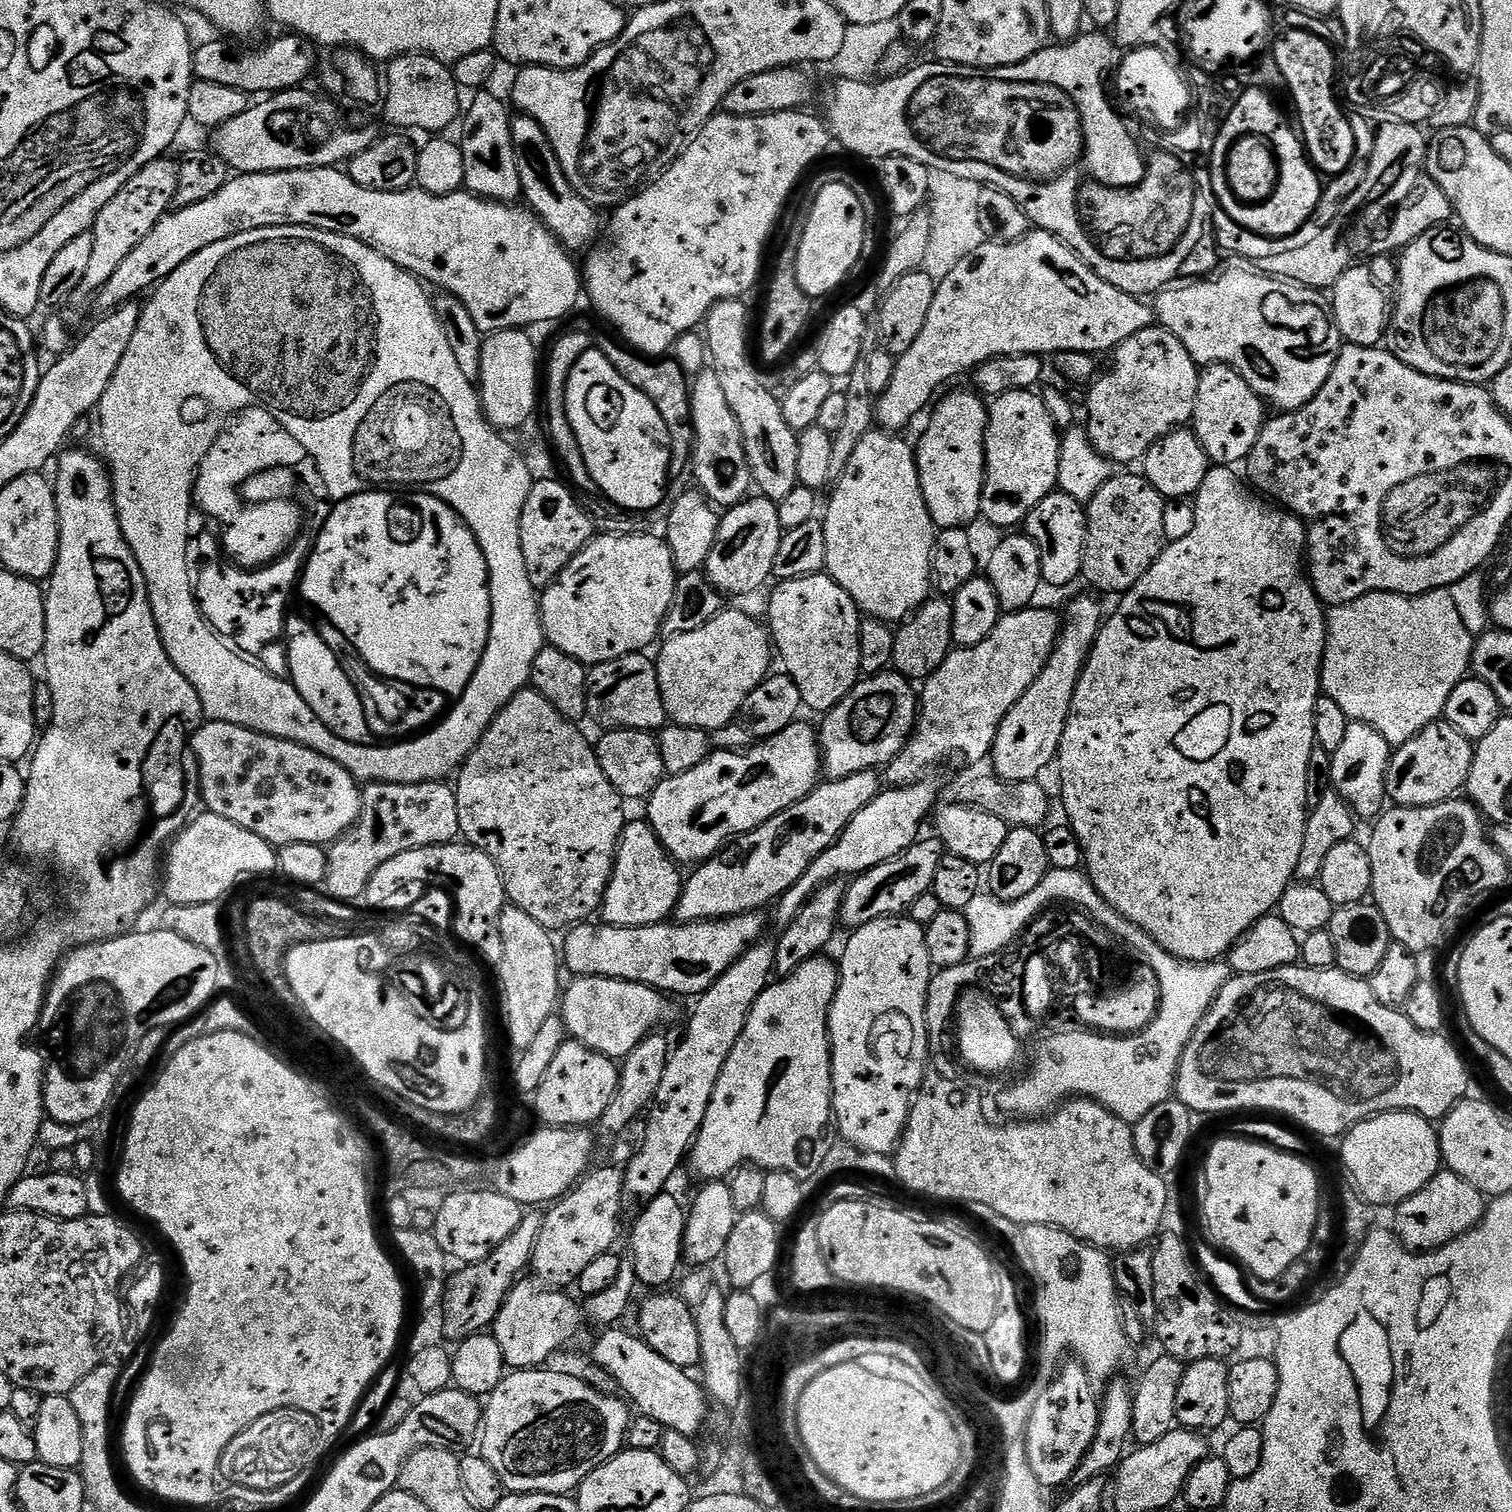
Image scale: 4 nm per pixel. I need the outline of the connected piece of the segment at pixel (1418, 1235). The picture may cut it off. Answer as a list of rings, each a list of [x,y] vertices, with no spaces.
[[[1441,1170],[1437,1176],[1430,1178],[1430,1182],[1426,1182],[1426,1186],[1422,1186],[1422,1190],[1418,1190],[1418,1194],[1395,1205],[1394,1231],[1401,1246],[1409,1252],[1433,1252],[1478,1227],[1485,1211],[1484,1193],[1470,1186],[1466,1178],[1458,1178],[1458,1174]]]

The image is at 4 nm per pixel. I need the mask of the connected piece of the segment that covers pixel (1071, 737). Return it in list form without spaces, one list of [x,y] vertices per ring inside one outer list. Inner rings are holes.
[[[1228,466],[1209,467],[1206,478],[1194,497],[1196,505],[1194,530],[1190,530],[1190,534],[1186,534],[1186,538],[1171,541],[1154,562],[1154,566],[1150,566],[1150,570],[1146,570],[1143,578],[1129,592],[1123,593],[1119,597],[1120,605],[1117,606],[1116,613],[1113,616],[1111,613],[1105,619],[1092,647],[1092,654],[1089,656],[1080,675],[1078,686],[1074,690],[1074,698],[1070,702],[1070,714],[1066,718],[1066,730],[1062,734],[1058,753],[1060,796],[1064,799],[1064,812],[1068,815],[1066,817],[1067,823],[1074,830],[1084,851],[1083,867],[1086,869],[1086,875],[1090,882],[1094,884],[1098,894],[1106,900],[1108,905],[1114,910],[1118,910],[1118,914],[1122,914],[1126,918],[1130,918],[1130,922],[1142,926],[1142,930],[1146,930],[1146,934],[1150,934],[1154,938],[1154,942],[1158,942],[1158,946],[1162,946],[1162,950],[1166,950],[1171,956],[1178,957],[1179,960],[1188,961],[1189,964],[1211,964],[1227,957],[1232,947],[1236,945],[1236,941],[1279,905],[1282,894],[1286,894],[1288,887],[1296,880],[1298,858],[1302,855],[1302,838],[1306,838],[1306,822],[1310,811],[1308,767],[1312,764],[1312,748],[1314,752],[1317,747],[1314,734],[1314,702],[1322,694],[1320,667],[1324,661],[1324,647],[1328,637],[1328,618],[1325,605],[1316,596],[1316,591],[1312,589],[1312,581],[1306,575],[1308,533],[1304,527],[1304,521],[1279,506],[1273,506],[1267,499],[1261,498],[1241,477],[1240,481],[1232,472],[1235,471]]]

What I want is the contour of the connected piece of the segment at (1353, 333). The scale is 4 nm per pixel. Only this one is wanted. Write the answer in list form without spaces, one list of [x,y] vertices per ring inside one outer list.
[[[1388,256],[1373,257],[1369,262],[1351,265],[1330,294],[1330,307],[1341,337],[1363,348],[1377,347],[1386,336],[1399,285],[1399,271]]]

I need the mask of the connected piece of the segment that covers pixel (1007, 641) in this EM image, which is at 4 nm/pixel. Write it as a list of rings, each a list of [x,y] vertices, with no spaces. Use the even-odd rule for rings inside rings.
[[[1029,606],[1020,612],[1001,615],[994,630],[978,646],[957,647],[948,653],[946,662],[923,681],[918,696],[916,729],[901,750],[883,769],[889,785],[914,784],[931,768],[951,760],[969,760],[976,764],[989,759],[998,726],[1006,714],[1030,690],[1052,657],[1062,631],[1059,611]],[[924,688],[924,692],[923,692]]]

